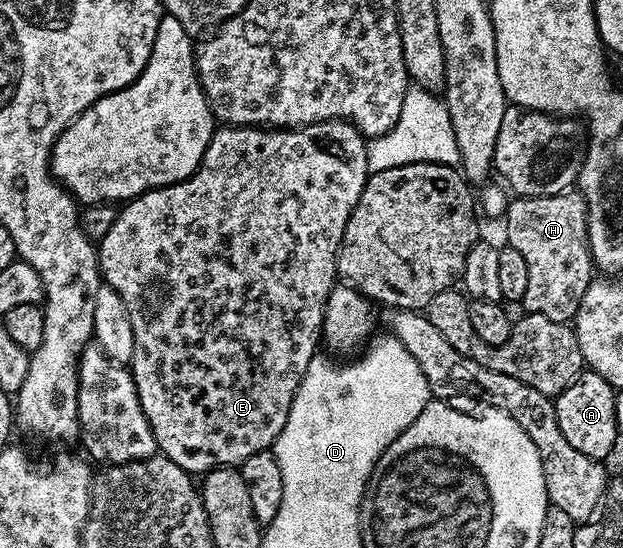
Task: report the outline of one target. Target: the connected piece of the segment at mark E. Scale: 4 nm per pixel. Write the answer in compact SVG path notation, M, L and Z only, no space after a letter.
M337 120L334 122L311 122L308 126L299 128L257 128L254 126L230 126L221 125L213 129L212 139L206 148L206 152L200 161L200 169L194 171L189 178L182 182L175 182L173 186L160 186L156 190L147 190L144 194L139 194L137 198L125 201L119 207L114 224L110 227L110 232L102 236L98 243L96 260L100 267L100 277L103 285L114 288L126 306L126 312L130 318L130 328L134 332L134 352L130 363L130 371L134 384L137 386L137 396L140 401L142 412L145 413L146 420L153 430L156 448L164 457L174 460L178 468L182 468L187 474L193 476L203 476L209 470L217 470L219 466L230 466L239 468L240 465L249 458L254 456L254 452L263 450L272 450L275 447L278 436L282 428L286 428L286 416L290 416L290 404L294 404L294 396L298 392L298 384L304 378L306 368L310 360L317 357L319 347L322 342L322 331L324 329L324 309L328 303L328 297L332 287L337 285L338 275L336 273L336 257L338 248L342 244L342 236L346 232L346 224L350 220L350 212L354 212L354 204L358 204L358 196L362 196L362 188L368 183L368 142L363 134L356 129L350 122Z

